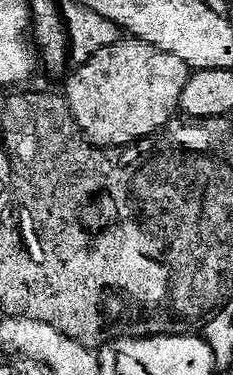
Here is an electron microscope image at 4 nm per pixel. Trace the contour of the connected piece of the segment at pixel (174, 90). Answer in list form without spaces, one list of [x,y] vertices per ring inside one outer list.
[[[125,40],[114,41],[112,46],[95,52],[85,62],[80,63],[77,71],[69,78],[69,83],[63,89],[63,97],[69,102],[69,110],[81,133],[88,142],[95,146],[129,146],[141,138],[149,138],[158,130],[165,129],[174,121],[181,105],[183,88],[187,88],[190,68],[179,60],[179,56],[171,56],[159,48],[146,42]]]

